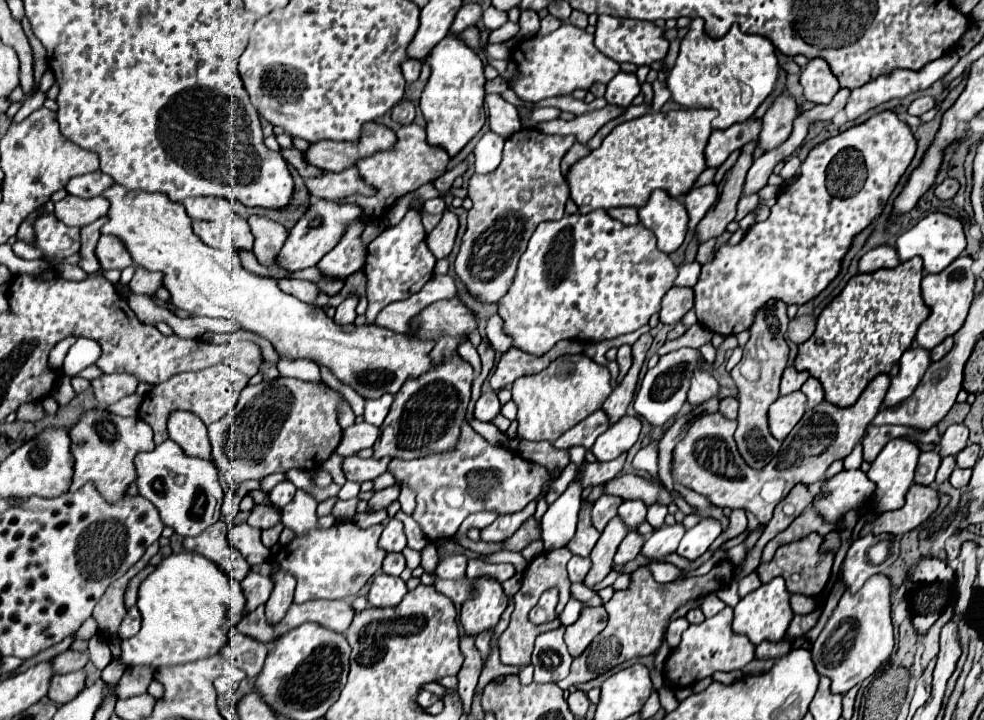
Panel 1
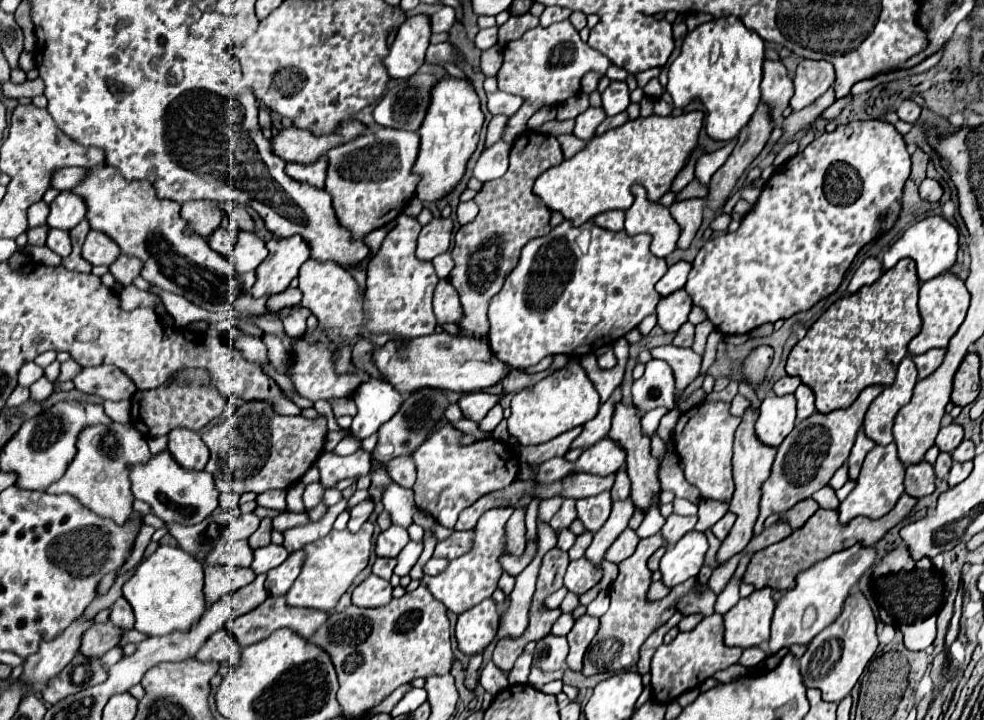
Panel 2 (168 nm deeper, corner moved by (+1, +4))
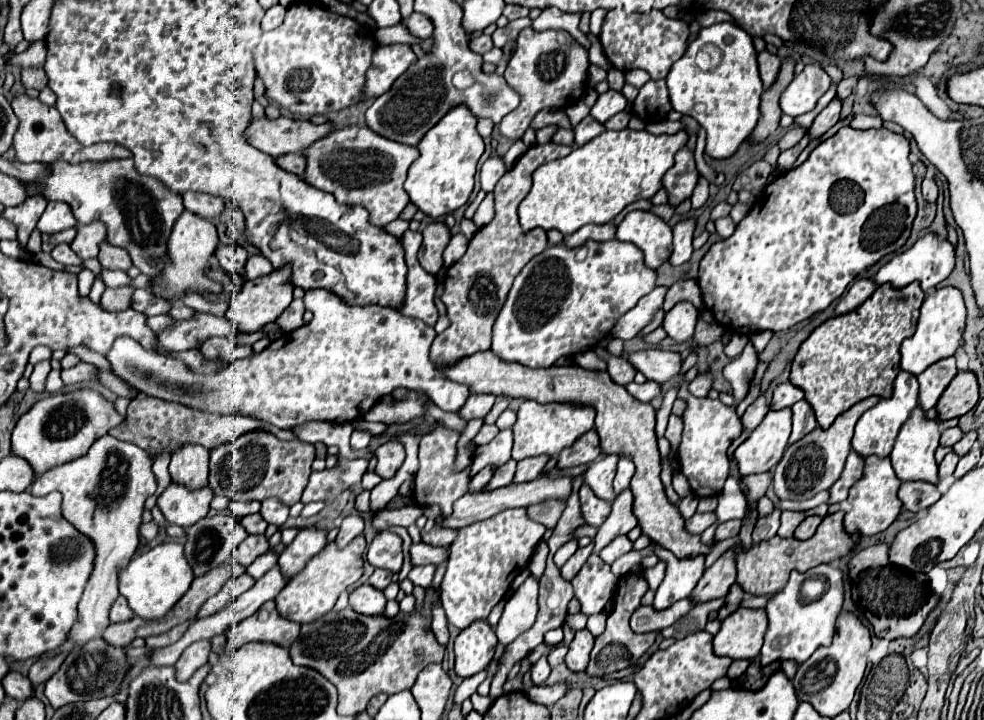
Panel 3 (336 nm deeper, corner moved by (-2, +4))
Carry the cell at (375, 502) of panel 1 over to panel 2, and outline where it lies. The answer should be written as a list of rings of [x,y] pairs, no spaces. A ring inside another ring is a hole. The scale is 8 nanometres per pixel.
[[[370,499],[358,503],[356,507],[350,509],[350,521],[348,521],[348,531],[358,531],[362,523],[368,519],[368,515],[374,511],[374,503]]]

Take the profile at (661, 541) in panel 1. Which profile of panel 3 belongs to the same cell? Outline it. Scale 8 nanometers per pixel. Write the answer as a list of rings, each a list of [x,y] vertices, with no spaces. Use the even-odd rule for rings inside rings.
[[[695,513],[691,519],[685,521],[685,531],[699,535],[699,533],[703,533],[713,523],[717,523],[715,513]]]

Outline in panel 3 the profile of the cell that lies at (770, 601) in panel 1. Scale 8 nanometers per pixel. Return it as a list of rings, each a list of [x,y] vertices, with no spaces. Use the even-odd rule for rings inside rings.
[[[741,607],[723,621],[721,631],[715,635],[715,655],[725,655],[731,659],[755,659],[763,647],[765,633],[767,611]]]

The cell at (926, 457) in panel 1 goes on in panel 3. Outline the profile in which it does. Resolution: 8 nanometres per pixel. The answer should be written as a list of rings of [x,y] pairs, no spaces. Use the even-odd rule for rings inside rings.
[[[903,481],[899,489],[899,499],[903,501],[903,507],[913,513],[933,505],[939,497],[941,493],[937,491],[937,487],[925,481]]]

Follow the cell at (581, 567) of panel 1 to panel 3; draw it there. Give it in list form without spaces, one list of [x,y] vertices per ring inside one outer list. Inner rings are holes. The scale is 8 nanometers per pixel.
[[[593,553],[571,583],[575,589],[575,597],[581,603],[581,611],[585,615],[593,615],[599,613],[613,597],[617,577],[611,573],[611,567]]]

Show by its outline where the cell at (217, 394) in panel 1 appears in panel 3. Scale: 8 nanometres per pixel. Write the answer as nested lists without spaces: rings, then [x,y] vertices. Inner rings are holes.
[[[139,393],[135,399],[131,399],[125,421],[119,427],[115,427],[115,431],[111,431],[111,435],[143,447],[153,457],[161,449],[175,451],[183,443],[199,443],[199,445],[211,449],[211,447],[217,447],[219,443],[227,443],[227,441],[235,439],[237,435],[243,435],[253,429],[265,429],[265,427],[255,417],[219,415],[219,413],[199,411],[199,409],[187,407],[183,403],[171,403],[171,401],[165,401],[159,397]]]

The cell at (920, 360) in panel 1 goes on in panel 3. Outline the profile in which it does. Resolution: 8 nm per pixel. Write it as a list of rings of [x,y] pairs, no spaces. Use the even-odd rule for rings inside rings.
[[[899,371],[897,379],[895,379],[895,387],[893,387],[893,395],[889,399],[881,399],[875,407],[867,409],[865,415],[861,415],[861,419],[857,421],[857,427],[855,427],[855,435],[853,435],[853,449],[859,453],[859,455],[877,455],[877,457],[887,457],[893,449],[893,443],[895,443],[895,437],[899,433],[899,427],[905,423],[905,419],[909,417],[911,409],[917,405],[917,389],[919,389],[919,383],[917,383],[917,377],[913,373],[907,373],[907,371]]]

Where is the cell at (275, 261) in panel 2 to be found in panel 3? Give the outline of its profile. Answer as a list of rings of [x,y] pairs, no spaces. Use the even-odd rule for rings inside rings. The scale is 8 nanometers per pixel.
[[[285,265],[285,267],[273,269],[269,275],[247,281],[243,285],[243,289],[229,303],[227,317],[229,317],[229,321],[233,321],[235,329],[253,333],[253,331],[259,331],[265,323],[275,321],[287,309],[287,305],[293,301],[293,285],[289,283],[289,279],[291,279],[291,267]]]

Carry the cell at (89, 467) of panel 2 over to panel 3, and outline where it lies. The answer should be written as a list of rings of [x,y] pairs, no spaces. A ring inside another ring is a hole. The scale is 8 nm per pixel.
[[[103,435],[89,447],[83,457],[39,475],[33,483],[33,495],[61,491],[63,517],[69,519],[79,531],[83,531],[83,535],[91,537],[95,543],[95,569],[79,601],[81,617],[67,635],[67,639],[71,639],[75,647],[83,647],[87,641],[101,637],[111,623],[109,611],[119,597],[119,571],[127,567],[131,555],[139,545],[143,503],[157,491],[157,479],[151,471],[151,465],[153,461],[149,453],[141,447],[119,441],[113,435]]]

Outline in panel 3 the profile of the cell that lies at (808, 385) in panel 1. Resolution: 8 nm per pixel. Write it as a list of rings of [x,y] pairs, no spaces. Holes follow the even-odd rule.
[[[807,399],[797,401],[791,409],[793,409],[793,433],[791,433],[789,443],[795,443],[803,435],[807,435],[809,431],[813,431],[817,427],[817,419],[815,419],[813,407],[809,405]]]

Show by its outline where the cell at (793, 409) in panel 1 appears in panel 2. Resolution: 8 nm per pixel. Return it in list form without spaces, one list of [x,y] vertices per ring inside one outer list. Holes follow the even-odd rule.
[[[768,395],[758,413],[758,421],[754,425],[754,433],[760,443],[768,447],[778,447],[786,435],[794,429],[796,421],[796,399],[794,395]]]

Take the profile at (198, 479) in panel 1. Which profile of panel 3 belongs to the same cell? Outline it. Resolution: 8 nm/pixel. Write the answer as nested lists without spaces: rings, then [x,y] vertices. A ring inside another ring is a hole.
[[[169,483],[167,489],[157,497],[157,507],[165,515],[167,523],[189,527],[209,513],[211,499],[211,487],[187,489],[181,483]]]

